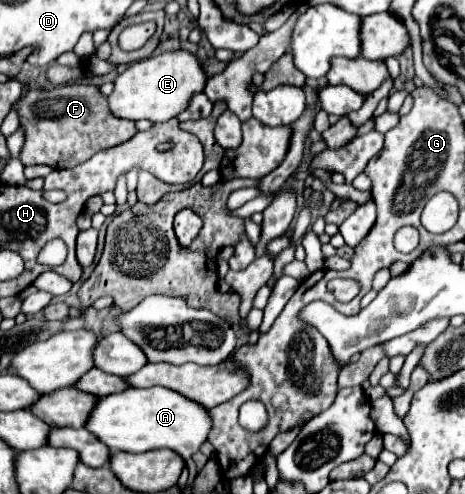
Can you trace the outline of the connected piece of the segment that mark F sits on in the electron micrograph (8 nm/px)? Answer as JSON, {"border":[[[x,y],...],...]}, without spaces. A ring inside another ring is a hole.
{"border":[[[65,84],[43,92],[31,90],[17,108],[25,128],[25,146],[21,150],[21,162],[25,166],[45,164],[51,168],[73,168],[101,150],[131,140],[139,132],[133,120],[113,116],[107,96],[91,84]]]}

